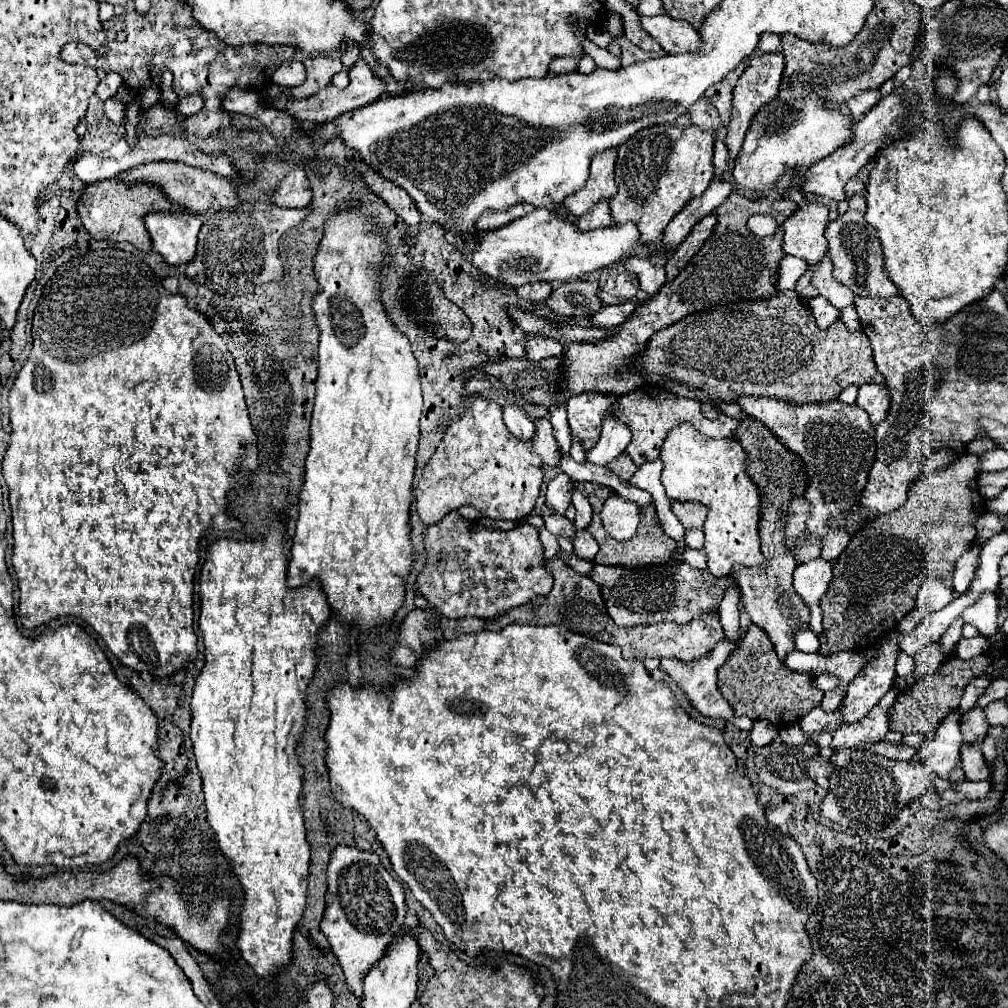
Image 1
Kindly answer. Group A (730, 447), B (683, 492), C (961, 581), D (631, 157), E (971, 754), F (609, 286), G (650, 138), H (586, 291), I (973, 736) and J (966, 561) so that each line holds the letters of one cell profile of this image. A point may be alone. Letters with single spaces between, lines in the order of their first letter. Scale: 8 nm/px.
A B
C J
D G
E
F
H
I

